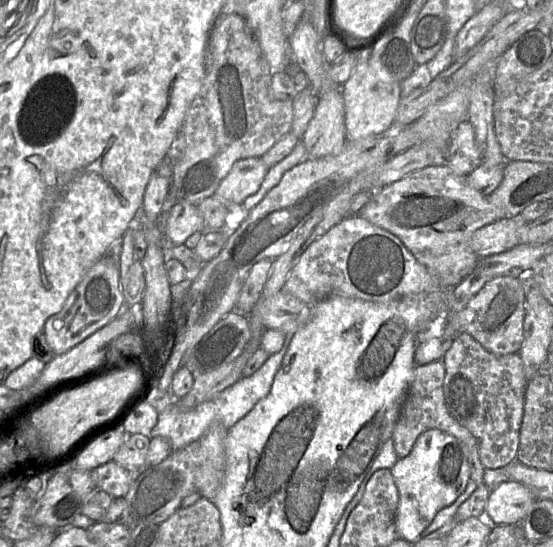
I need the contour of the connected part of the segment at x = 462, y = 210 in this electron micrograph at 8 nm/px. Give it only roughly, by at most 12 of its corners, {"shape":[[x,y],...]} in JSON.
{"shape":[[447,165],[375,191],[358,215],[445,287],[472,273],[473,233],[501,219]]}

